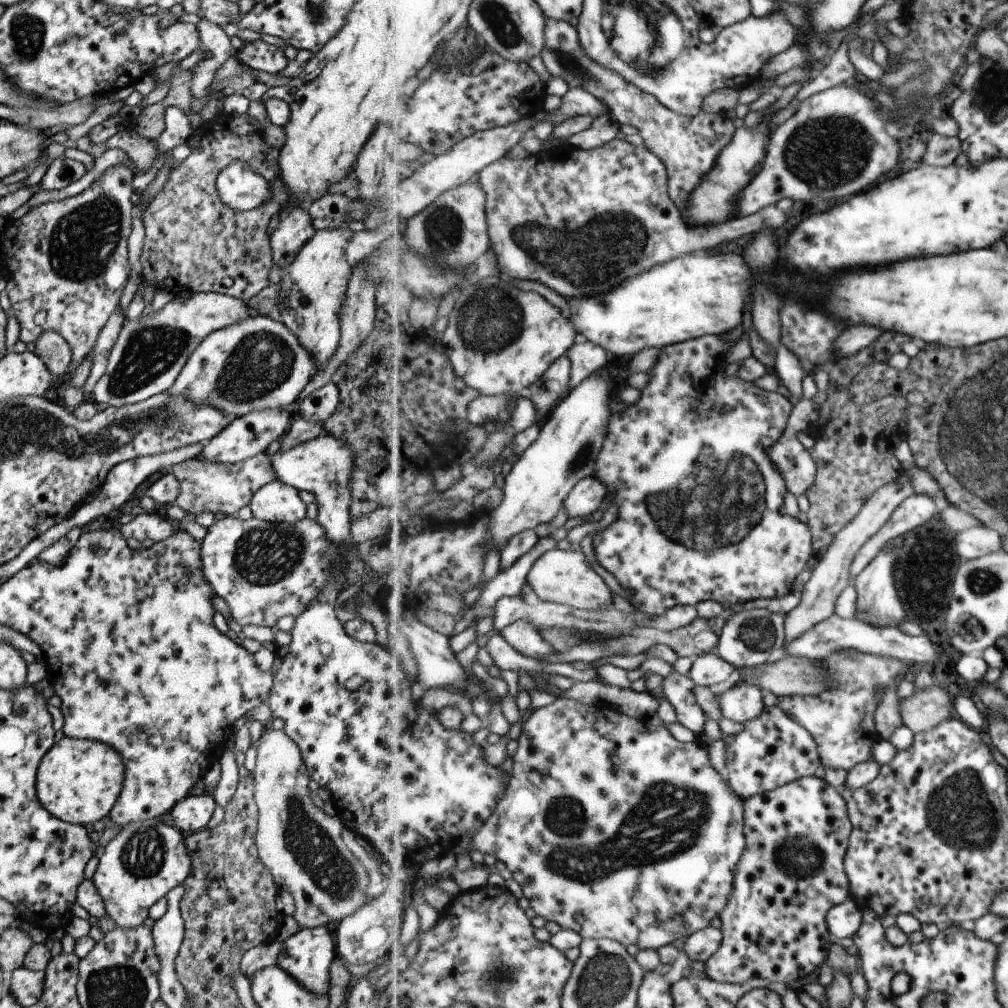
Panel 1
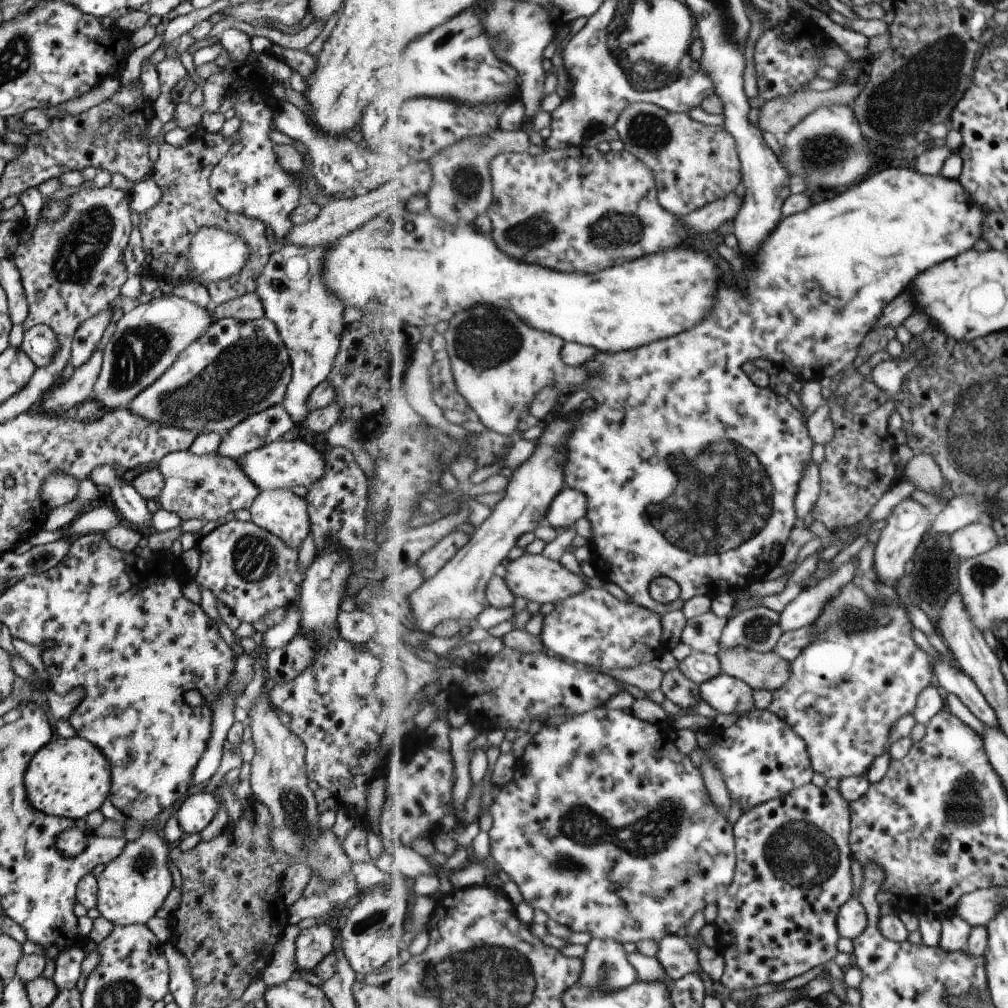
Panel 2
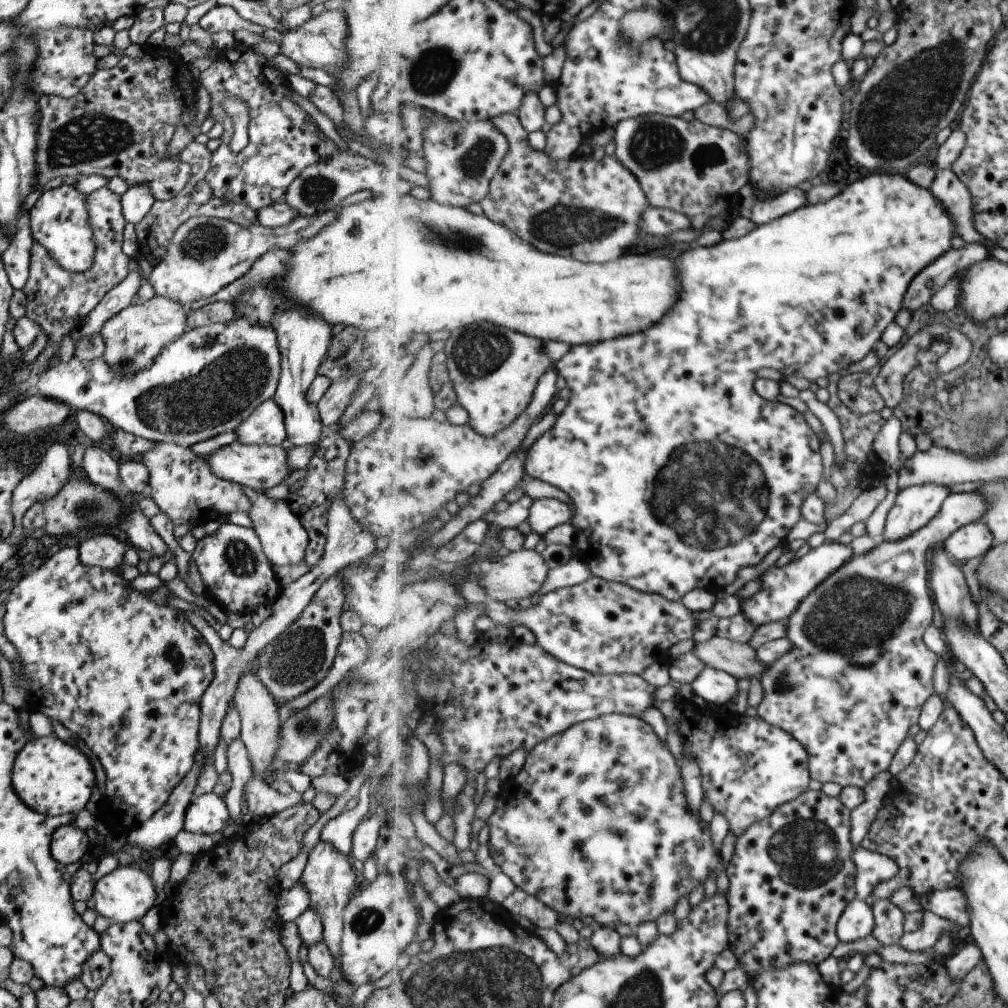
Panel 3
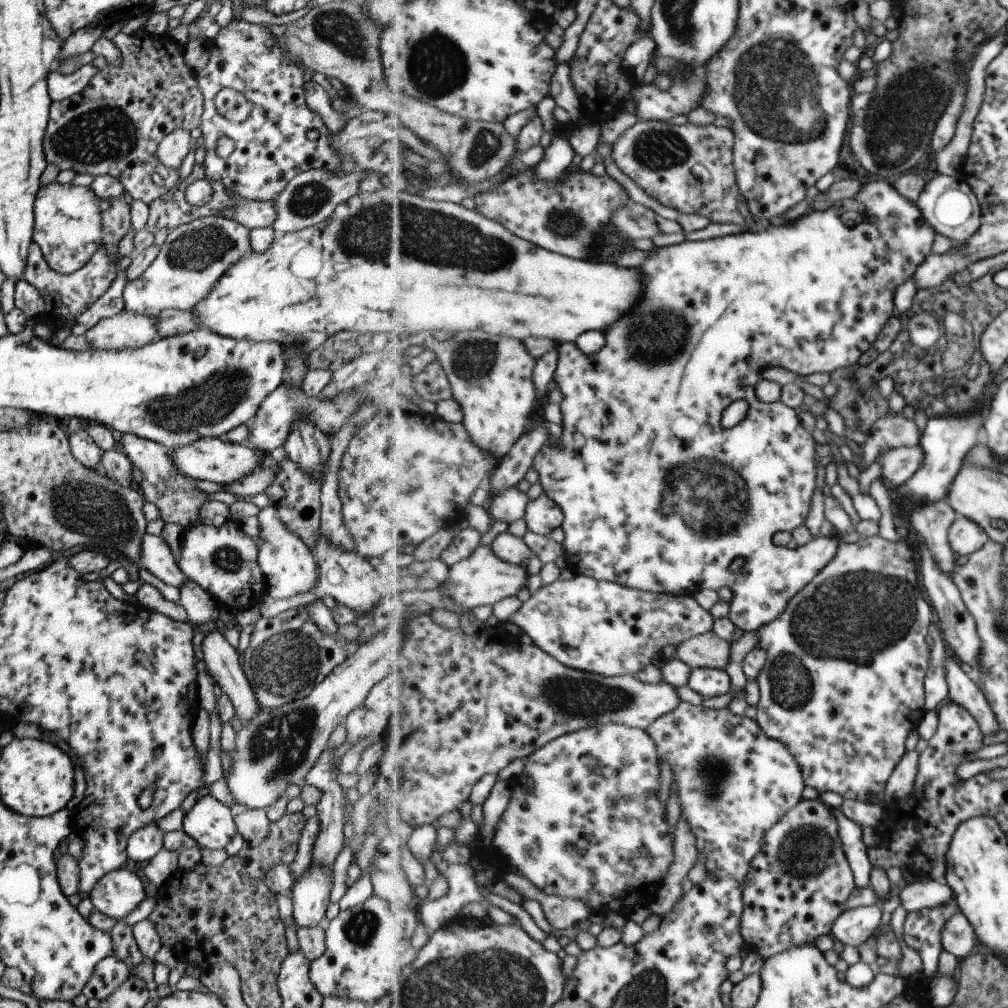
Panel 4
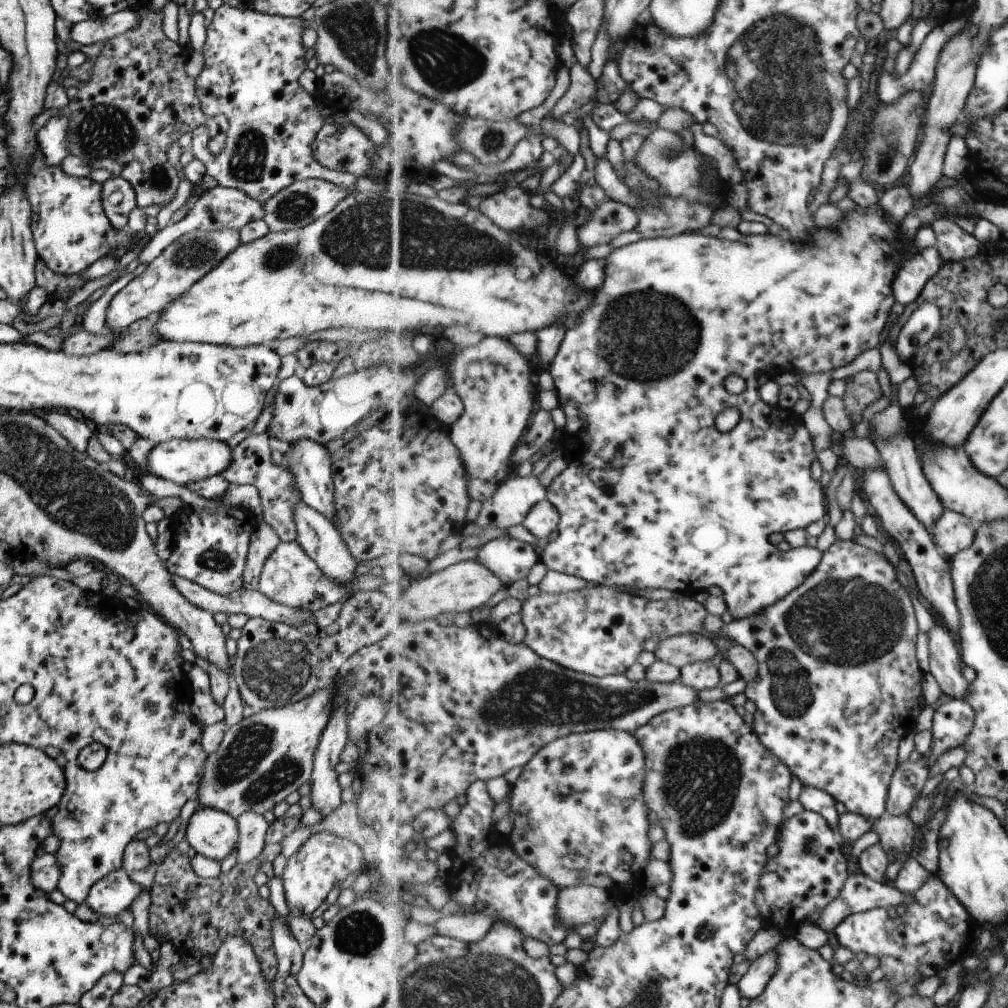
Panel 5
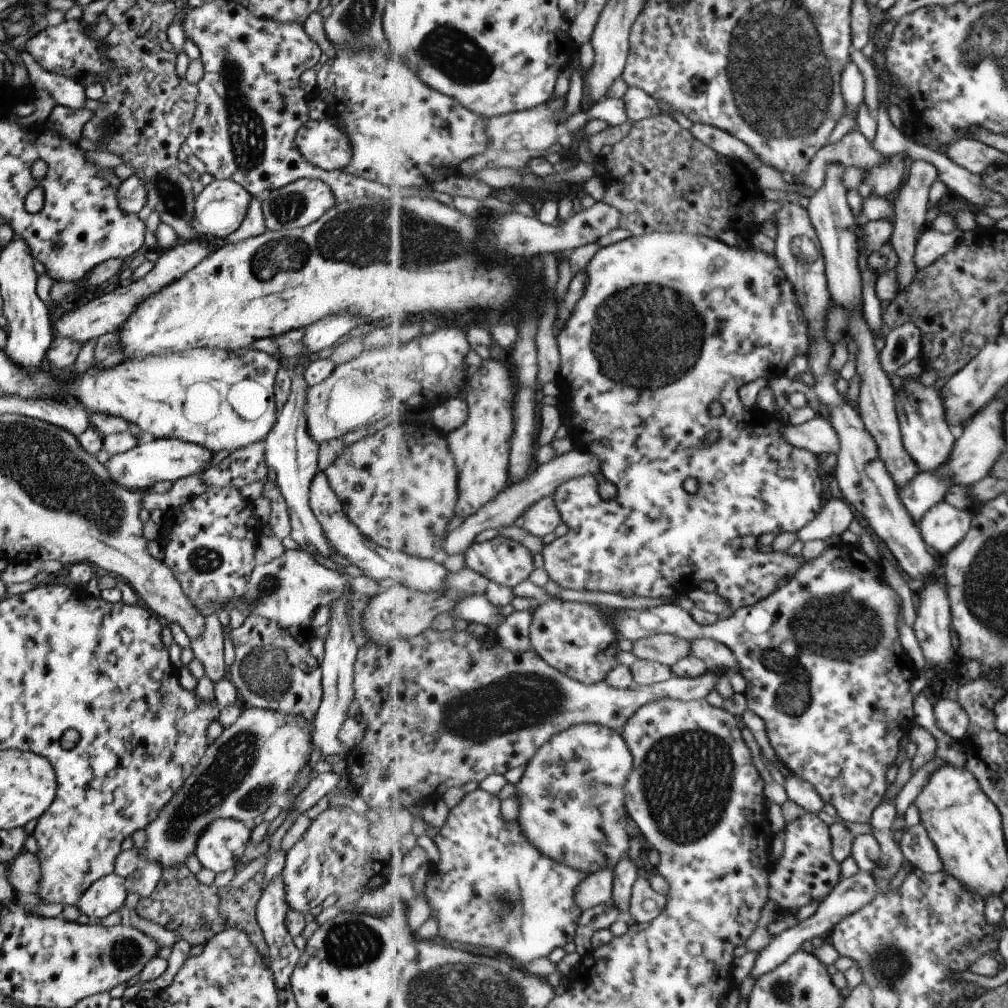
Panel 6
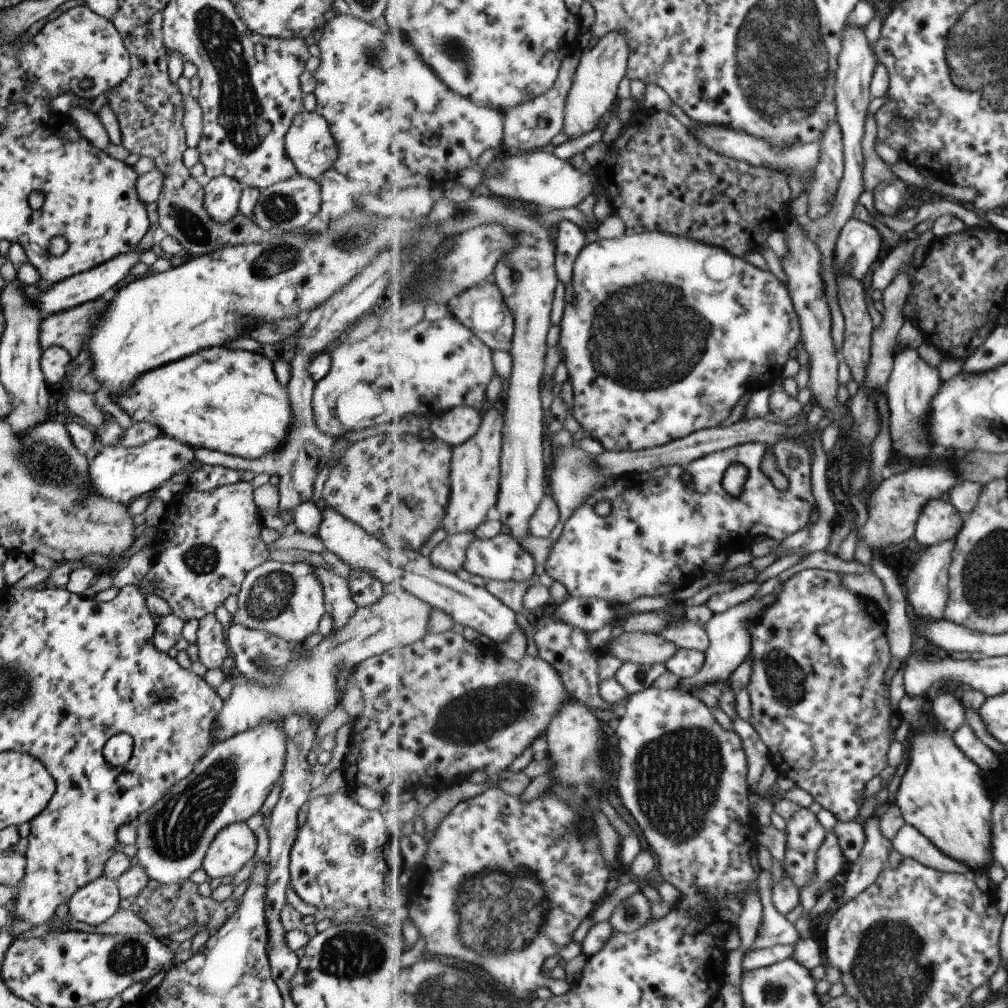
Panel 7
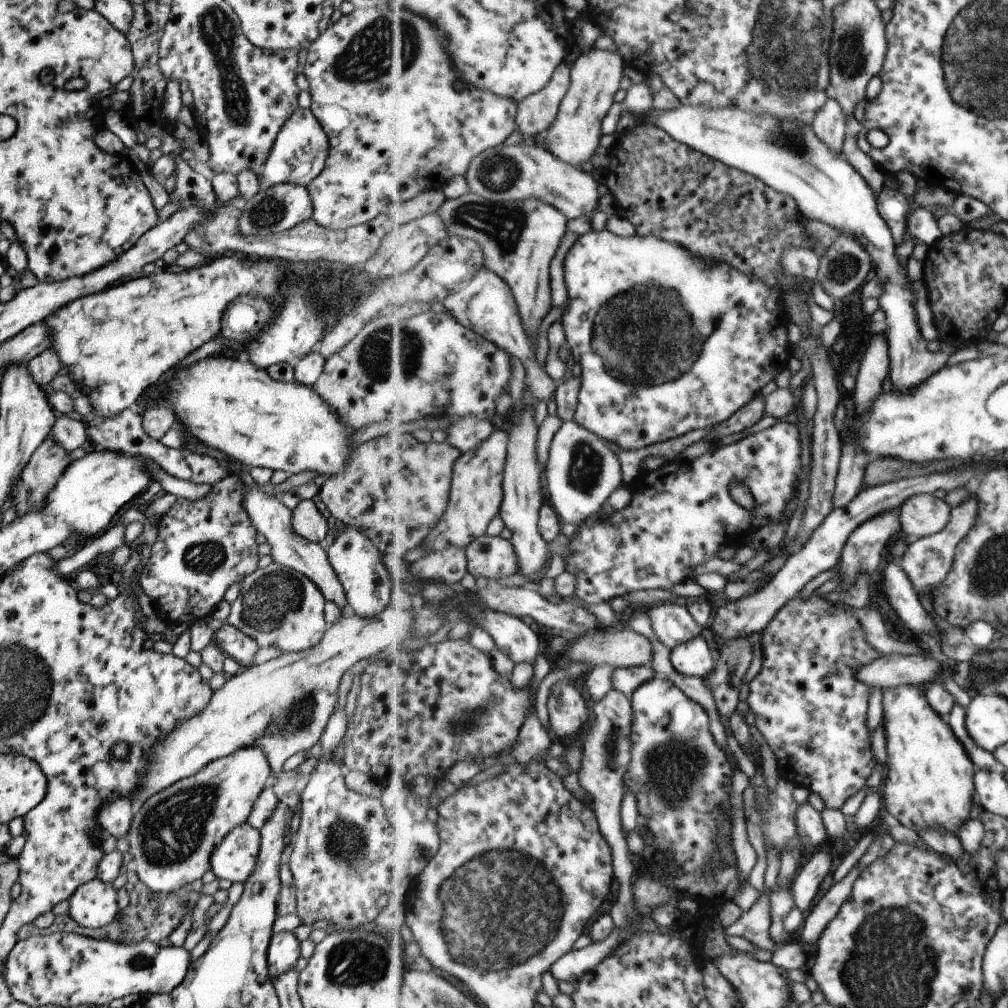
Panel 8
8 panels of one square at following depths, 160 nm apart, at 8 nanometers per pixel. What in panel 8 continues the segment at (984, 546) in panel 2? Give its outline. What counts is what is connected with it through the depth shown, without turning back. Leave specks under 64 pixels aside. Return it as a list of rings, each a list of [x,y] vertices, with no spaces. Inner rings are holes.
[[[931,493],[913,495],[902,506],[902,530],[914,542],[933,536],[947,528],[951,522],[953,507],[944,499]]]

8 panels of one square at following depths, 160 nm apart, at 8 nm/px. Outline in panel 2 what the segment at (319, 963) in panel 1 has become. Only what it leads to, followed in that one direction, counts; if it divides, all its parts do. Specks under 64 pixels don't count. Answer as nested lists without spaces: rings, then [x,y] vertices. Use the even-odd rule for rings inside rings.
[[[328,925],[301,929],[294,940],[295,972],[312,972],[317,963],[334,950],[335,932]]]

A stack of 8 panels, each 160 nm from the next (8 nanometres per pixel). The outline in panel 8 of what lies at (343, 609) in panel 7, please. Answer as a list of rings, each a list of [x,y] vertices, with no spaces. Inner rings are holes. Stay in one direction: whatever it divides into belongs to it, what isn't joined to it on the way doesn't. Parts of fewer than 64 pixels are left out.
[[[247,487],[244,489],[242,505],[255,530],[265,537],[265,543],[269,545],[273,561],[306,576],[316,586],[325,601],[332,602],[340,610],[347,606],[344,590],[327,560],[326,553],[317,543],[299,536],[291,528],[290,510],[280,503],[279,498],[269,497],[255,488]]]

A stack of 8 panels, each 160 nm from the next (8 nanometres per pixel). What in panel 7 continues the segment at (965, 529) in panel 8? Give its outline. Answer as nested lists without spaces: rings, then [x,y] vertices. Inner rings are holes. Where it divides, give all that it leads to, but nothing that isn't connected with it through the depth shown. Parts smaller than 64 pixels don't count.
[[[947,541],[929,548],[922,548],[915,555],[915,568],[912,568],[904,584],[906,595],[913,608],[915,618],[924,619],[927,623],[935,623],[946,618],[946,608],[950,602],[950,566],[955,541]]]

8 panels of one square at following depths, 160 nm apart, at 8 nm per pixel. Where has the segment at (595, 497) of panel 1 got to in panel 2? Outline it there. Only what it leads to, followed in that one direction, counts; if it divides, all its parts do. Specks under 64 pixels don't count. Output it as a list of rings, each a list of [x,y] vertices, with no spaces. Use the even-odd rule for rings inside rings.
[[[567,487],[555,497],[547,513],[546,523],[553,528],[573,526],[588,513],[587,495],[579,489]]]

